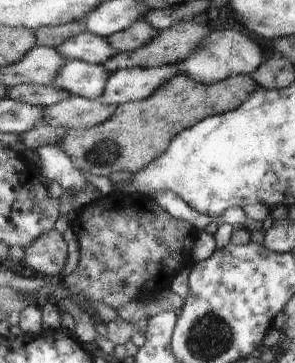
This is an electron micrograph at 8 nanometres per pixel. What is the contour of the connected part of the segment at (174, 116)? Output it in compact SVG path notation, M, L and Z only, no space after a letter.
M185 73L179 74L151 97L117 105L117 113L113 113L113 117L104 124L83 130L67 128L62 149L78 170L95 177L107 177L123 171L135 175L145 169L145 165L161 157L161 153L169 149L173 137L201 120L239 108L257 88L256 79L250 75L228 77L227 80L207 84L193 81L193 77L187 77Z

